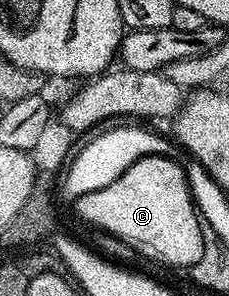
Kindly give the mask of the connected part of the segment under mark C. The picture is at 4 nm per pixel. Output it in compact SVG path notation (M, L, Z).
M168 156L143 157L109 186L75 198L76 213L84 221L149 249L169 267L190 267L202 259L202 218L193 204L185 170Z

